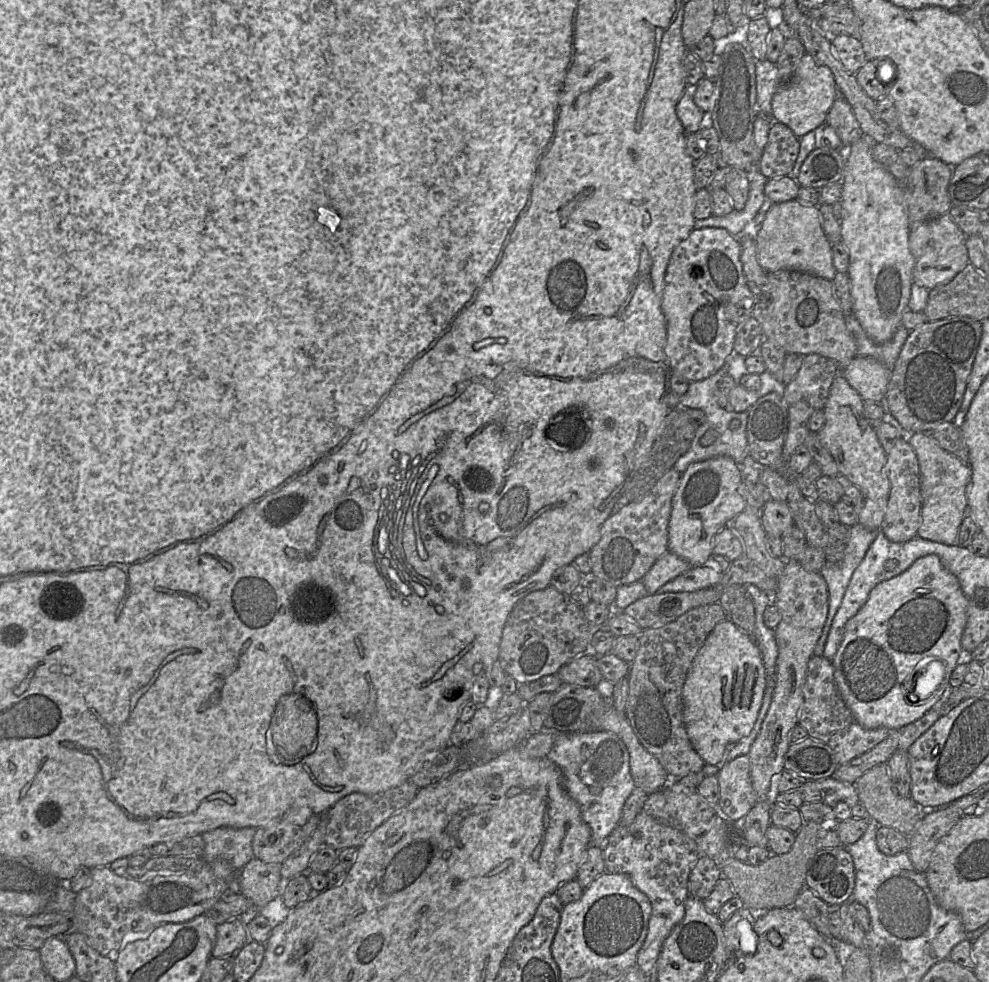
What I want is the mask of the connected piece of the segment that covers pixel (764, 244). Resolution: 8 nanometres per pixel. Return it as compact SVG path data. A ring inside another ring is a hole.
M798 199L774 203L761 224L753 233L757 248L757 259L760 266L767 272L780 270L796 270L809 273L832 281L837 273L832 259L832 244L823 230L819 207L805 205Z

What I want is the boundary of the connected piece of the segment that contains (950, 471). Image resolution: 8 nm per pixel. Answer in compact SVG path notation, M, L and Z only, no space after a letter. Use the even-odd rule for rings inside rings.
M923 432L907 435L920 466L922 522L918 537L945 545L958 545L958 533L963 514L968 507L966 489L971 480L971 468L953 454L942 449L936 440Z

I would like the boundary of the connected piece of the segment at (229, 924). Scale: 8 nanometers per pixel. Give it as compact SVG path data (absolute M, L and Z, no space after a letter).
M238 917L217 925L211 956L235 955L248 941L246 917Z

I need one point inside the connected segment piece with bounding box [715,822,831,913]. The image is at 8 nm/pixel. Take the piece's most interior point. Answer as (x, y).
(776, 882)

